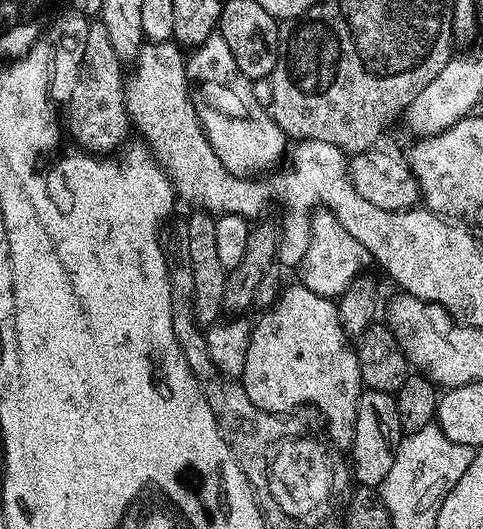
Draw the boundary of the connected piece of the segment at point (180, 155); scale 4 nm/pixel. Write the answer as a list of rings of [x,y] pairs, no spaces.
[[[171,40],[169,42],[146,42],[141,48],[138,49],[138,54],[134,57],[132,63],[132,69],[134,71],[129,71],[128,77],[124,82],[124,91],[126,94],[126,113],[129,114],[133,129],[136,131],[138,129],[137,137],[141,141],[145,142],[147,146],[150,147],[152,153],[154,153],[154,158],[162,166],[163,170],[170,175],[170,180],[174,184],[174,193],[179,199],[182,198],[186,202],[191,202],[191,207],[201,208],[215,216],[220,214],[239,214],[241,218],[247,220],[257,219],[259,216],[257,214],[262,214],[266,210],[266,201],[270,198],[270,186],[266,182],[261,182],[261,177],[258,176],[239,176],[233,174],[228,168],[224,168],[224,164],[220,160],[220,156],[216,156],[216,152],[212,148],[212,144],[208,144],[206,139],[206,133],[202,131],[202,125],[198,122],[198,113],[194,110],[194,103],[192,101],[192,83],[189,78],[186,77],[186,58],[184,57],[183,51],[180,49],[177,42]]]

